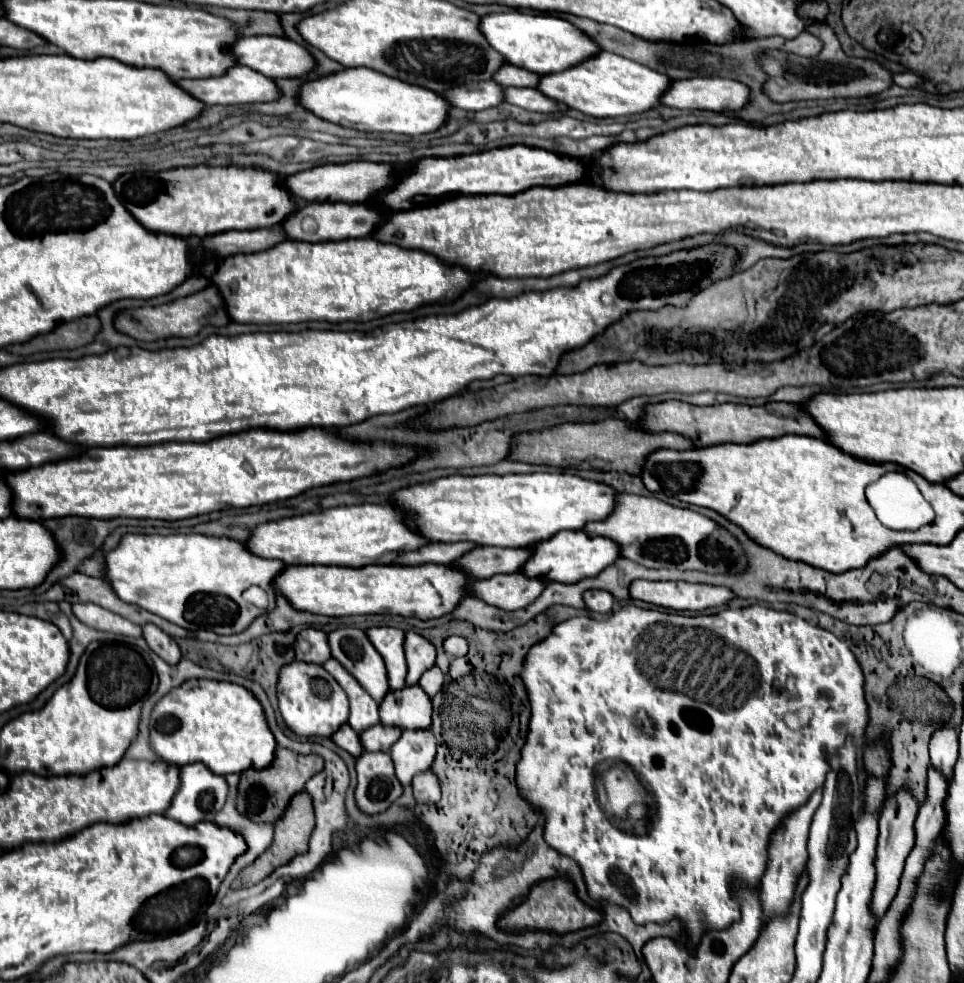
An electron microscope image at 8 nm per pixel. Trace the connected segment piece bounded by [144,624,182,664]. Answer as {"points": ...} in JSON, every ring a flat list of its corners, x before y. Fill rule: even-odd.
{"points":[[146,624,144,626,144,640,168,664,178,664,178,660,182,658,180,648,174,642,174,638,168,636,166,632,162,632,156,624]]}

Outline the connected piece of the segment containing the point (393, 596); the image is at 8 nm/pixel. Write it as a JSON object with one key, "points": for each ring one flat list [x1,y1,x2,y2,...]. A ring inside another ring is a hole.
{"points":[[374,564,366,568,338,568,338,566,286,566,274,578,274,590,282,594,292,608,324,616,354,616,354,614,400,614,414,616,420,620,440,618,454,610,458,600,466,598,462,588,468,584,468,576,440,564,422,564,422,566,396,566,396,564]]}

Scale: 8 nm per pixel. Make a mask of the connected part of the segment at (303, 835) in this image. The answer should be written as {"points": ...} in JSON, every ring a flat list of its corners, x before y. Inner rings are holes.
{"points":[[304,790,290,800,290,804,286,806,286,814,282,814,280,820,276,822,276,834,274,834,272,846,240,872,240,886,254,886,256,882,270,876,278,866,284,866,296,854,304,854,308,848,308,840,310,840,312,830,314,830,314,806,312,806,310,794]]}

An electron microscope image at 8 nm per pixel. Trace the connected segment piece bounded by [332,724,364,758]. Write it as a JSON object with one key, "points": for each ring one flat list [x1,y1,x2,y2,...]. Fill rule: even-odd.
{"points":[[344,724,344,726,332,736,332,740,334,740,340,748,344,748,346,752,350,752,354,758,358,758,358,756,364,752,362,742,360,742,360,734,354,732,354,730,350,728,350,724]]}

